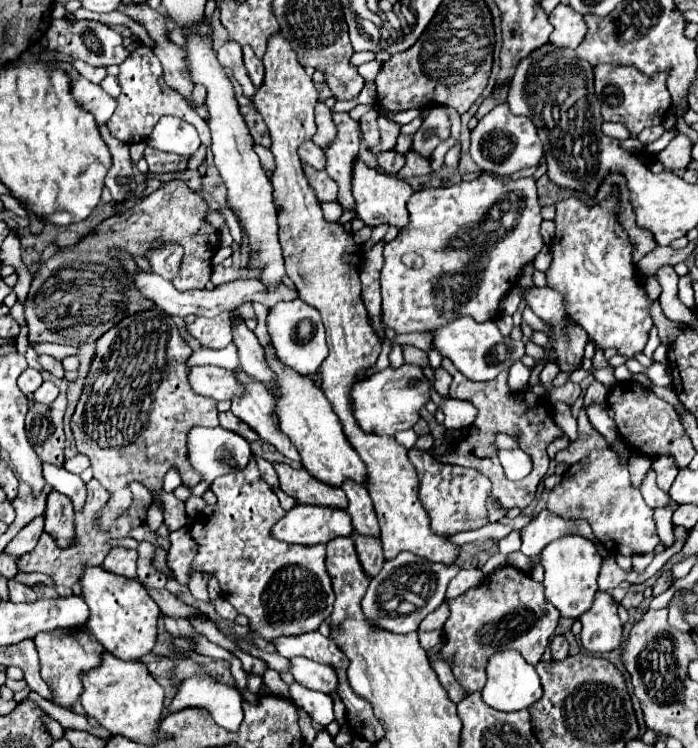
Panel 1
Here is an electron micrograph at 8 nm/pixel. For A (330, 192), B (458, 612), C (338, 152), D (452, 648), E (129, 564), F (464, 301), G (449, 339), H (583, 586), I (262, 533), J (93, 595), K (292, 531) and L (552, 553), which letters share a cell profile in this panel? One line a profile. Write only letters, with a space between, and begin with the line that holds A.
A
B D
C
E
F
G
H L
I
J
K

